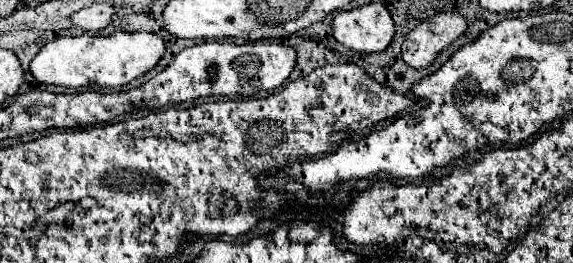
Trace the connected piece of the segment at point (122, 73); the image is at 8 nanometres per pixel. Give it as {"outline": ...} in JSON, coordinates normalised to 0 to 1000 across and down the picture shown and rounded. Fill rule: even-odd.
{"outline":[[[202,122],[195,137],[108,137],[84,160],[56,228],[52,274],[73,319],[112,335],[140,327],[216,327],[251,274],[265,266],[286,213],[290,167],[279,137],[258,122]]]}

